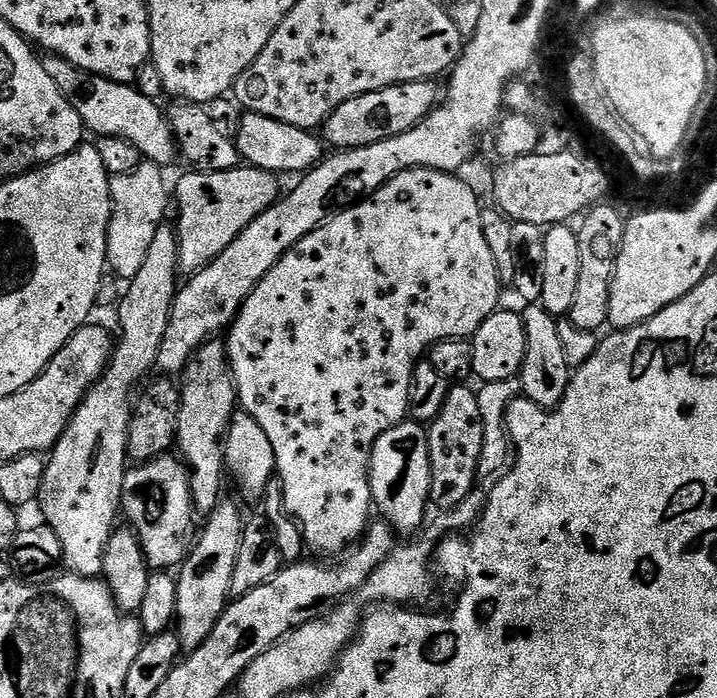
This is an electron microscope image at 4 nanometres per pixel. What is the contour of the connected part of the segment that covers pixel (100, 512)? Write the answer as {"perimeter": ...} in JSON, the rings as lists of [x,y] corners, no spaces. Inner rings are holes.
{"perimeter":[[[165,222],[158,230],[158,234],[154,234],[154,243],[150,245],[150,250],[146,253],[146,263],[142,265],[142,270],[138,270],[138,274],[133,280],[127,281],[124,292],[124,301],[120,304],[120,336],[115,341],[112,349],[112,361],[108,363],[108,369],[102,373],[100,380],[86,394],[86,398],[78,406],[78,410],[72,415],[72,421],[69,422],[67,430],[62,434],[62,438],[57,442],[55,448],[51,449],[50,459],[44,466],[44,481],[40,487],[40,495],[38,497],[38,505],[40,504],[40,512],[44,515],[43,523],[54,530],[54,534],[58,534],[58,542],[62,542],[62,554],[64,555],[64,568],[69,573],[78,576],[99,577],[104,570],[104,551],[110,542],[114,529],[117,527],[118,517],[121,515],[120,499],[122,498],[122,486],[124,485],[124,473],[129,467],[128,459],[128,428],[130,426],[130,418],[134,407],[133,396],[137,391],[136,383],[147,374],[152,372],[156,367],[156,359],[161,349],[162,340],[166,335],[167,323],[170,322],[172,303],[174,303],[178,291],[178,280],[176,282],[176,272],[181,271],[180,267],[180,239],[176,236],[175,227],[171,223]]]}

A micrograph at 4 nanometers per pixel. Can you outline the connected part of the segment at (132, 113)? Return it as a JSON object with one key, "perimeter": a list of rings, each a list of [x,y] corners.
{"perimeter":[[[51,54],[43,57],[44,69],[50,78],[54,78],[54,86],[62,90],[66,102],[78,110],[85,129],[93,132],[93,137],[113,136],[126,138],[126,142],[138,146],[141,157],[147,163],[169,166],[178,160],[176,135],[168,121],[165,109],[160,109],[144,92],[139,92],[132,84],[119,84],[101,76],[84,72],[74,64],[69,64],[61,56]]]}

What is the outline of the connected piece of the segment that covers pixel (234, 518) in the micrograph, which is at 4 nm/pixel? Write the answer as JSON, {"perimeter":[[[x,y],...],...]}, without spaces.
{"perimeter":[[[228,498],[221,499],[212,515],[203,521],[192,553],[178,569],[178,610],[174,631],[180,637],[180,646],[185,653],[194,651],[210,638],[210,630],[214,630],[218,618],[222,618],[230,603],[234,566],[238,566],[238,550],[242,546],[245,527],[246,519],[239,506]]]}

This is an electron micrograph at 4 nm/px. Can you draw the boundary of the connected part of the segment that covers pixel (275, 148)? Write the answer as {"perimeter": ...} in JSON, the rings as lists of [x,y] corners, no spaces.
{"perimeter":[[[244,112],[241,117],[234,139],[245,165],[277,174],[303,174],[315,168],[326,155],[326,145],[315,131],[290,126],[290,122],[278,122],[278,118],[266,118],[266,114]]]}

